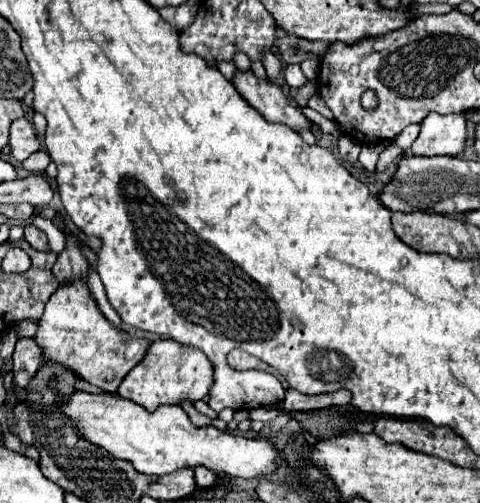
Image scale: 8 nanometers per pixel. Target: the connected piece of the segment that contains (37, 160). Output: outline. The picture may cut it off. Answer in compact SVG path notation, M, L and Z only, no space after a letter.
M38 151L36 155L30 155L26 161L24 161L24 167L26 169L46 169L50 163L50 157L46 151Z

